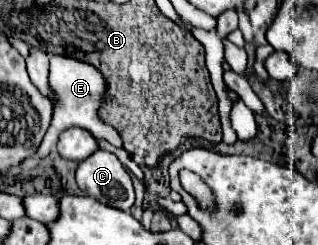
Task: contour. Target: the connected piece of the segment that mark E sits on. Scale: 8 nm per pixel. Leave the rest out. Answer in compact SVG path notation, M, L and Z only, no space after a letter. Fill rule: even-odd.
M54 55L54 57L50 57L50 83L52 83L52 89L56 91L54 117L50 121L50 127L48 127L38 151L32 157L34 163L42 161L52 151L52 147L58 141L58 133L64 131L64 127L74 127L74 125L88 129L96 139L108 139L114 147L122 147L122 139L120 139L118 131L114 127L104 125L104 121L100 121L100 117L98 117L102 95L106 91L106 83L104 83L104 77L100 75L100 71L96 71L88 63L80 63L76 59Z

